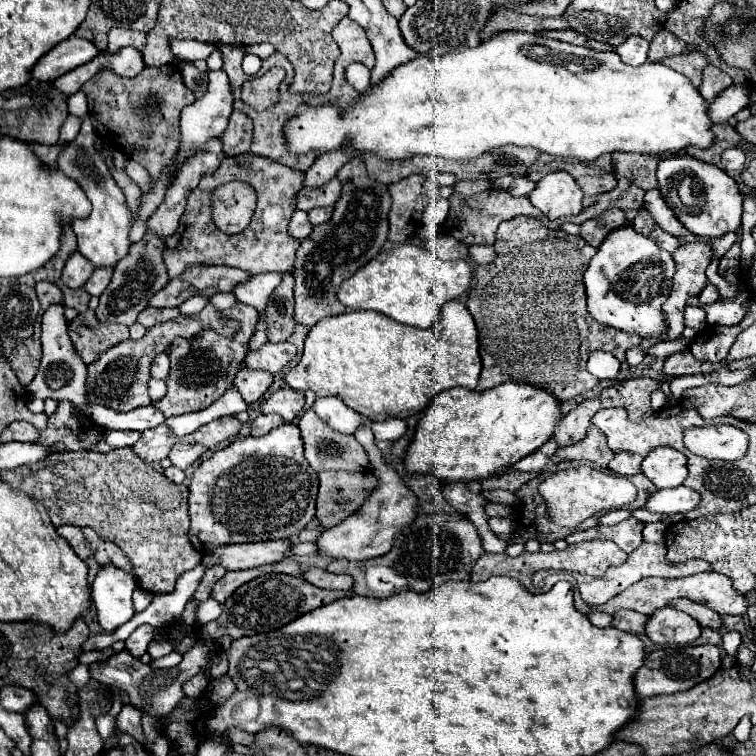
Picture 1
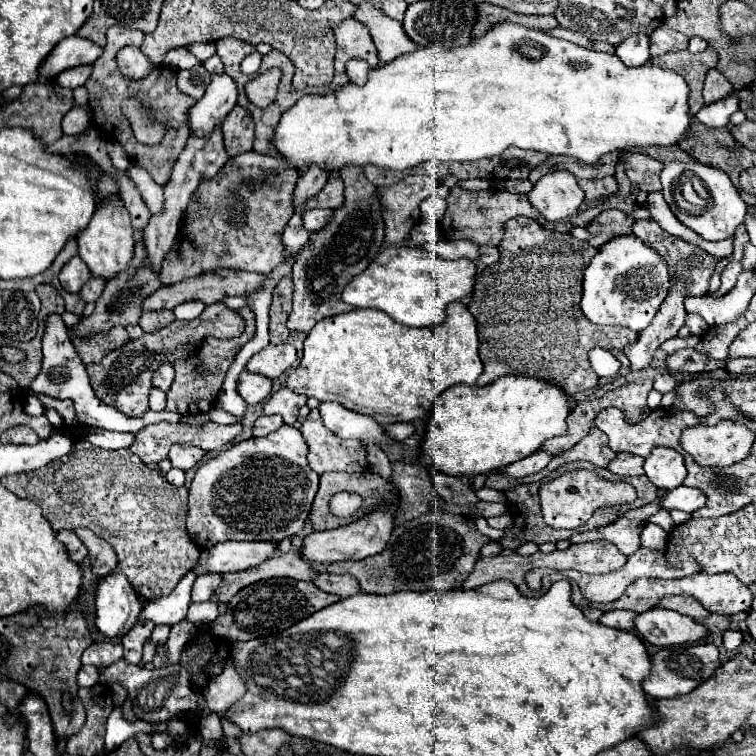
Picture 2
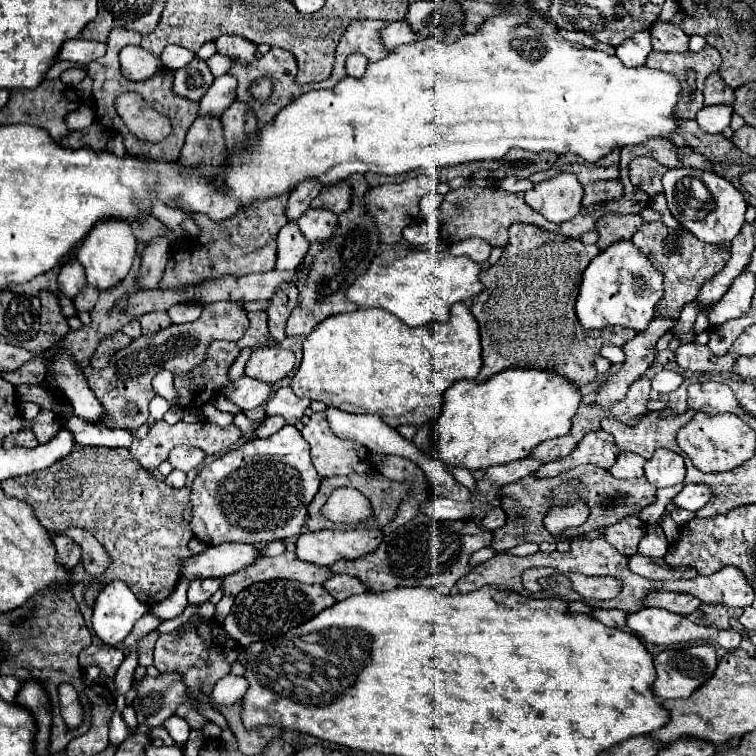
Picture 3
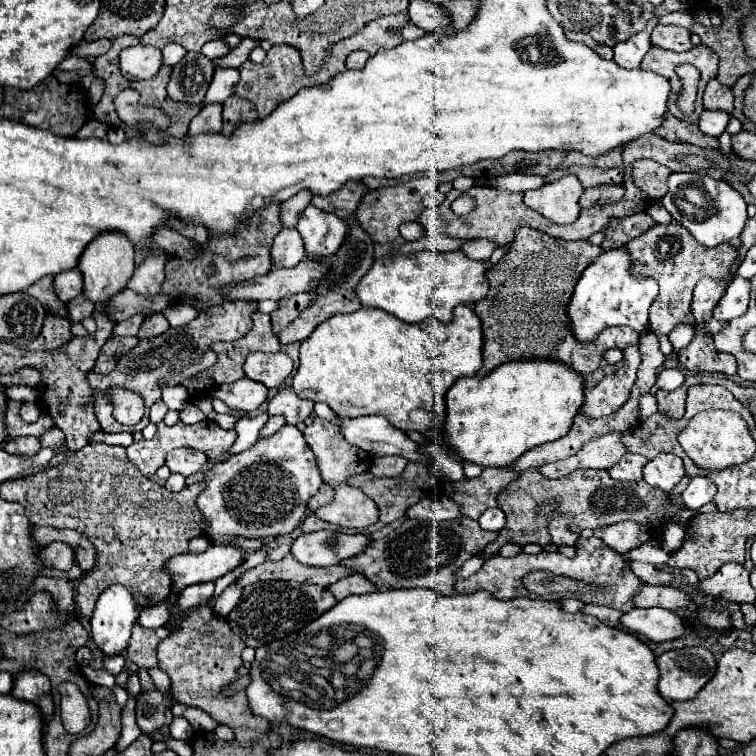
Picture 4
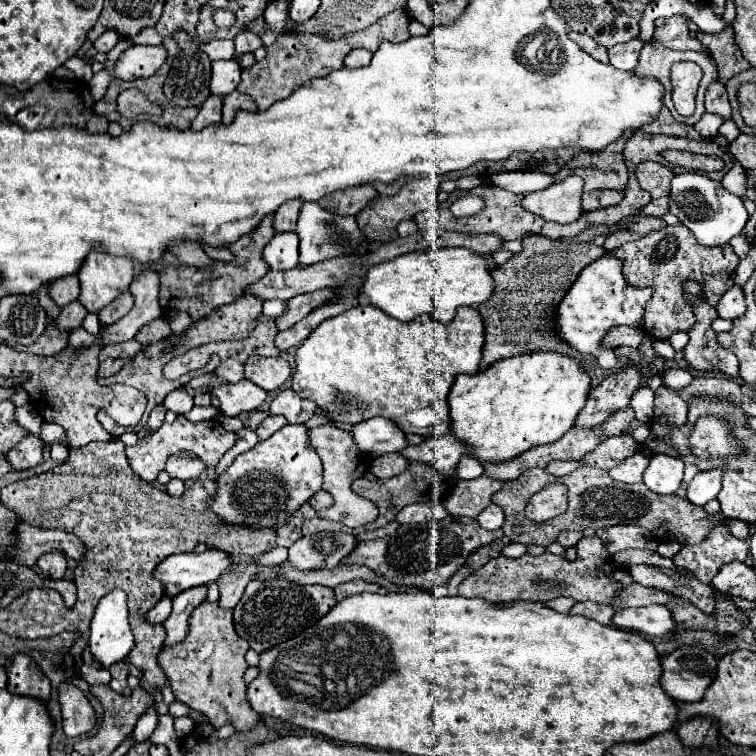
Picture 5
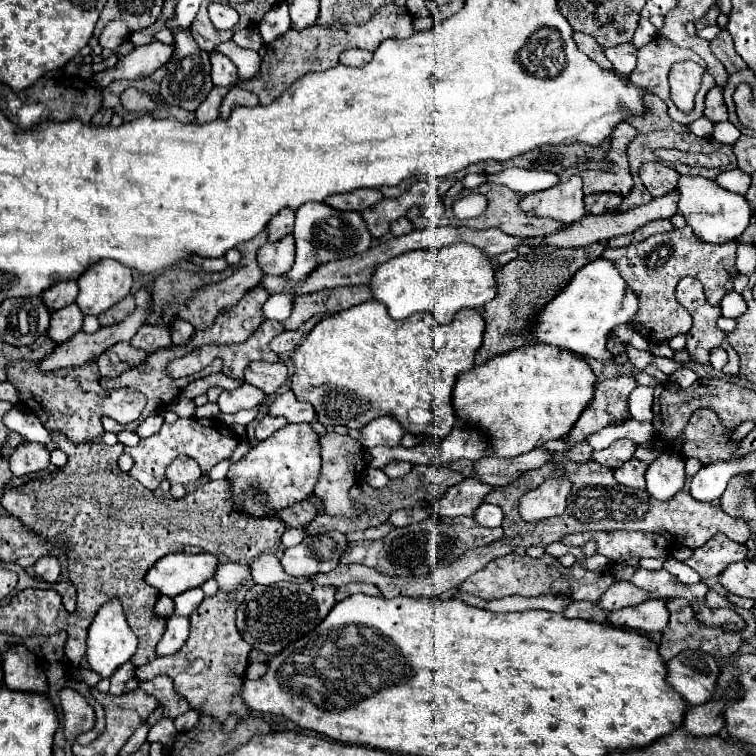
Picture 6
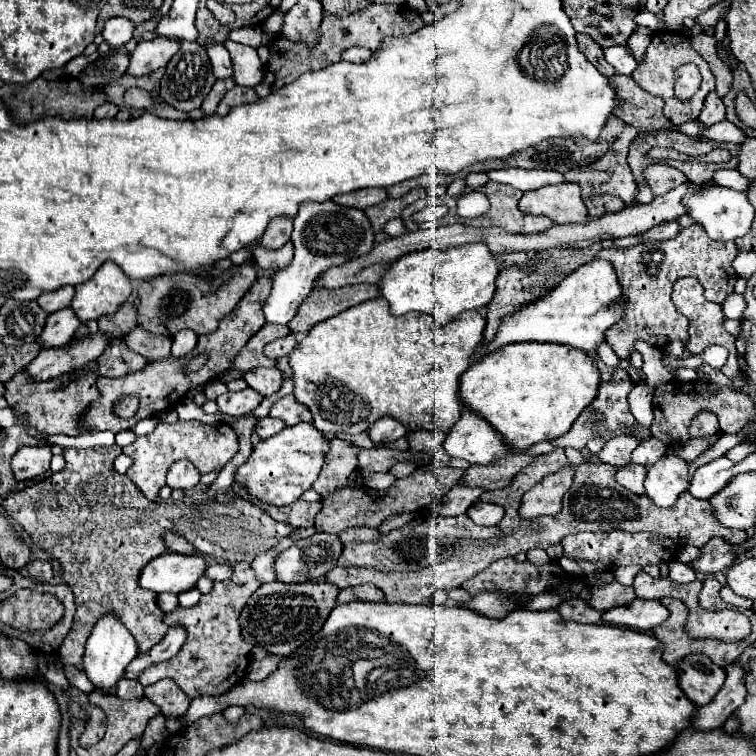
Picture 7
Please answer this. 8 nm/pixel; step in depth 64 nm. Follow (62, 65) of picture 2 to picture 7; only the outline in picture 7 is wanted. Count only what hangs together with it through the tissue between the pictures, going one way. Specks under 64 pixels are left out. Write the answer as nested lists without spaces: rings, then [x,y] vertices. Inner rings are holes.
[[[110,18],[102,30],[104,42],[108,42],[112,48],[124,46],[134,32],[134,24],[128,18]]]

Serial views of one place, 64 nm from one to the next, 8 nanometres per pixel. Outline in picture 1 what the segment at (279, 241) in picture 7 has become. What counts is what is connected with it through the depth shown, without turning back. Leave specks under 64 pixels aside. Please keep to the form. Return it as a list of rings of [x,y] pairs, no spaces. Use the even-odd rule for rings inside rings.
[[[334,150],[334,152],[328,152],[328,154],[324,154],[322,158],[318,158],[308,170],[306,170],[306,174],[304,174],[304,188],[316,188],[316,186],[322,186],[322,184],[326,184],[330,178],[334,178],[336,176],[336,172],[342,168],[342,164],[346,162],[346,160],[350,160],[348,156],[346,156],[346,152],[342,152],[342,150]]]

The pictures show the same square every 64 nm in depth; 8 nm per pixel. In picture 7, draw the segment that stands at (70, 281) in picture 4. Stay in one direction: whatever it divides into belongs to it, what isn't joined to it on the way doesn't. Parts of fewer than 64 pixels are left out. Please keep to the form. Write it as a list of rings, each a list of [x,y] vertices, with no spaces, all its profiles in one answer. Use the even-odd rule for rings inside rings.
[[[64,286],[60,290],[42,294],[42,298],[38,298],[36,302],[38,302],[38,306],[42,306],[42,310],[46,310],[46,314],[52,314],[56,310],[68,308],[72,298],[74,298],[74,288],[72,286]]]

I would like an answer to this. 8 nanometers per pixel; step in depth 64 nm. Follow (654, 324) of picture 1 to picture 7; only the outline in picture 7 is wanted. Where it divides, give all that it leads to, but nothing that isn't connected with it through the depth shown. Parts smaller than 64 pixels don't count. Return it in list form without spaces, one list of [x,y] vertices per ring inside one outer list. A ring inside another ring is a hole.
[[[592,260],[568,274],[554,290],[542,294],[538,302],[522,306],[510,318],[502,320],[494,342],[486,346],[486,354],[498,350],[500,346],[512,342],[554,342],[580,348],[588,354],[596,354],[600,342],[604,342],[604,332],[622,318],[622,290],[616,280],[616,272],[606,260]]]

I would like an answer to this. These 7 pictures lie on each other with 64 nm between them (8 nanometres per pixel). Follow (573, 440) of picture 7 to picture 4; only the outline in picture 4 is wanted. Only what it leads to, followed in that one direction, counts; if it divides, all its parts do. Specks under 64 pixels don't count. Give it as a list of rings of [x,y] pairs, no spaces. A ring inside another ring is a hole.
[[[632,344],[624,350],[624,366],[618,372],[604,376],[602,382],[594,386],[594,390],[586,392],[586,402],[580,408],[580,414],[586,418],[600,418],[618,410],[630,398],[638,366],[640,366],[638,344]]]

